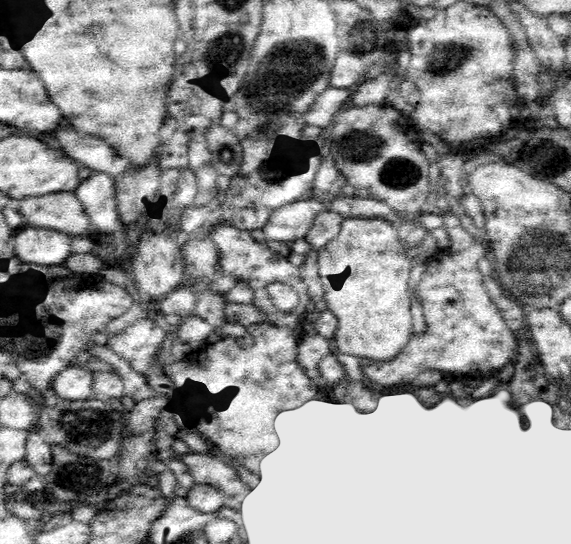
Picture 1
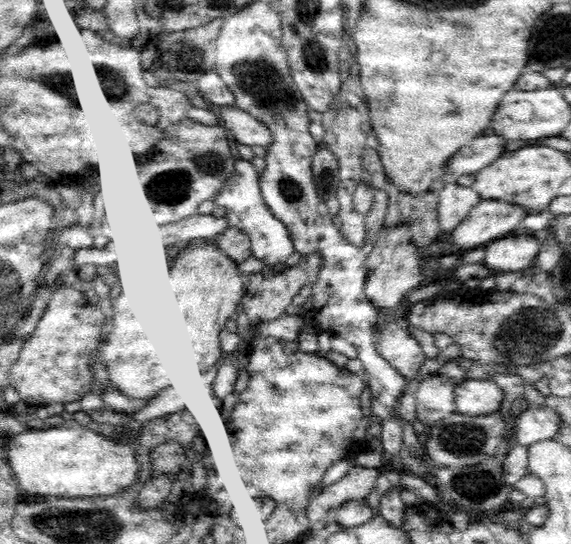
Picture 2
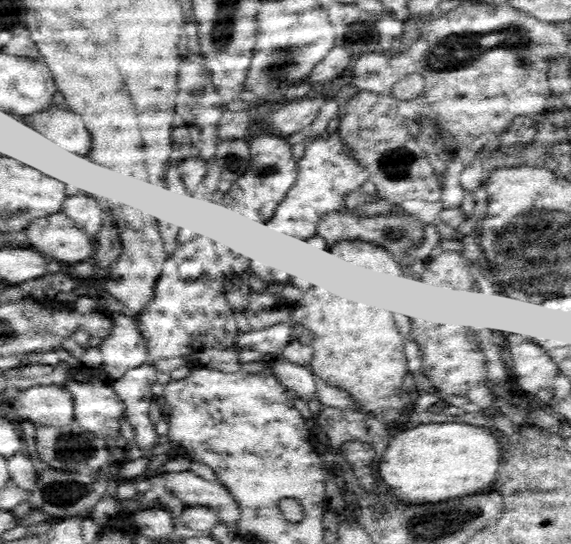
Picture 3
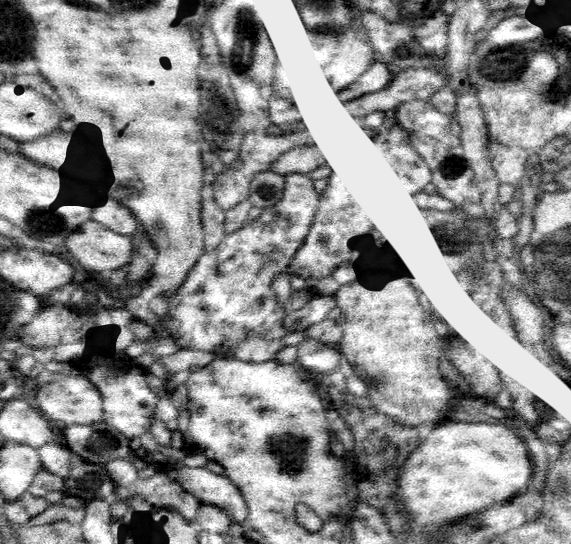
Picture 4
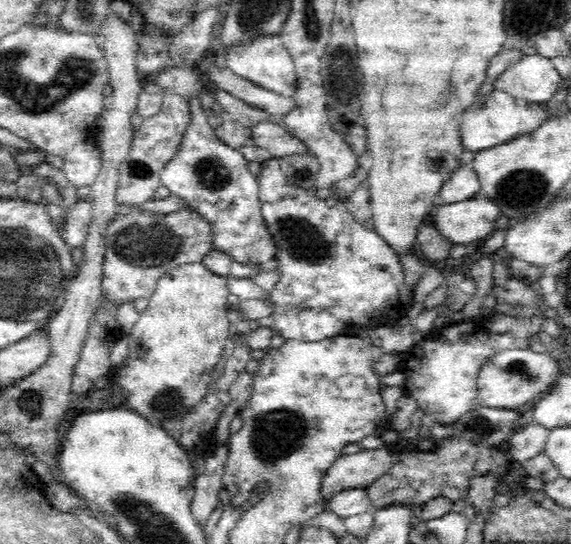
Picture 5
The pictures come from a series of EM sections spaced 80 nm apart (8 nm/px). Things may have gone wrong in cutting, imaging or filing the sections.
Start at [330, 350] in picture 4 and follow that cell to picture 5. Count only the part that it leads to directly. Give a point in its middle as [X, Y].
[334, 278]

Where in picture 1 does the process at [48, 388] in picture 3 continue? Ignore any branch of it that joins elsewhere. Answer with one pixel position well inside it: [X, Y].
[74, 383]

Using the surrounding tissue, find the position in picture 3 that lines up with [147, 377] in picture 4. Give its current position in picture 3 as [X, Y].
[119, 380]

